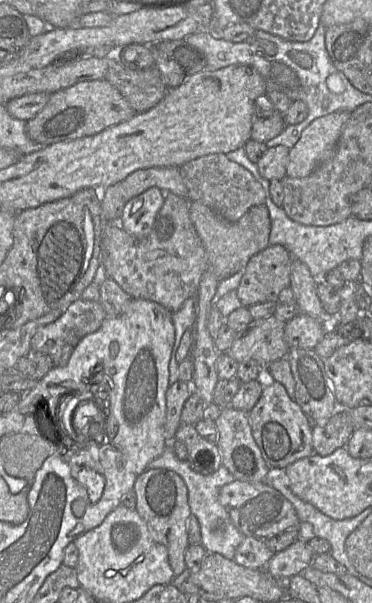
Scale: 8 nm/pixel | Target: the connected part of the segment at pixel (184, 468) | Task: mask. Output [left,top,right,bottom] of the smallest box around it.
[145,446,244,560]

